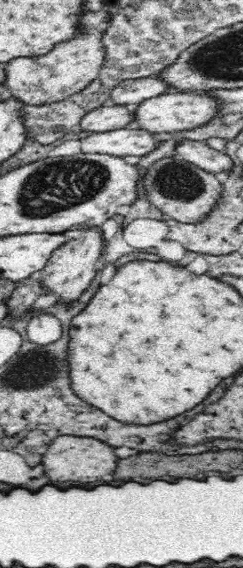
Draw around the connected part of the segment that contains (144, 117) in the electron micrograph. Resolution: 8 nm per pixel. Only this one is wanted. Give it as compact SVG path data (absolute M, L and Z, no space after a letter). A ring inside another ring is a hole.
M169 91L157 97L146 99L132 109L132 126L150 131L150 134L172 133L194 129L208 123L220 109L220 104L206 93Z

